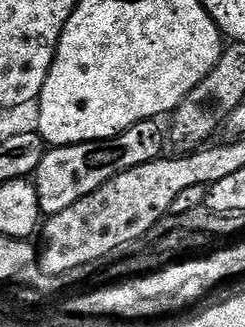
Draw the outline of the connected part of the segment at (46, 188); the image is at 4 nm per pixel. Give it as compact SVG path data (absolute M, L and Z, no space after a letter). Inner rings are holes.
M155 120L139 121L117 137L105 141L87 141L81 145L57 145L49 148L34 174L41 214L51 215L66 211L66 207L98 191L98 187L114 179L114 175L130 171L130 167L142 167L142 163L155 161L162 153L160 129L156 125L159 124Z

